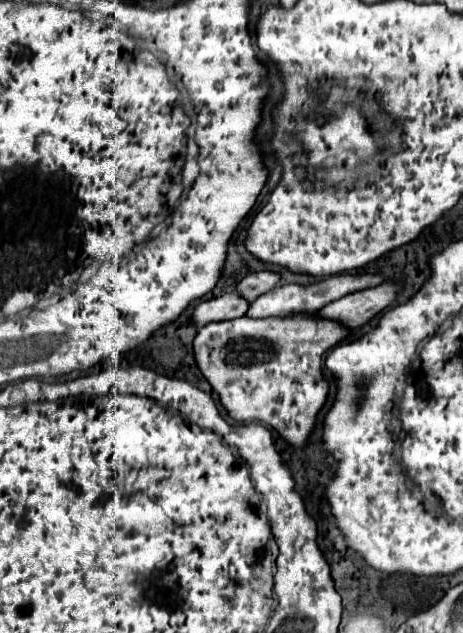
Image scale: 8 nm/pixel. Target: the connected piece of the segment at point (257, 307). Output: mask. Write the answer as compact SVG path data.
M362 274L362 276L330 276L324 278L312 286L296 286L296 284L286 284L286 286L276 286L270 292L258 296L254 302L250 302L250 308L246 312L246 316L250 318L268 318L268 316L276 316L276 318L286 318L290 314L308 314L314 310L320 310L322 306L350 294L356 290L364 290L370 286L376 286L384 282L382 276L372 276L372 274Z

